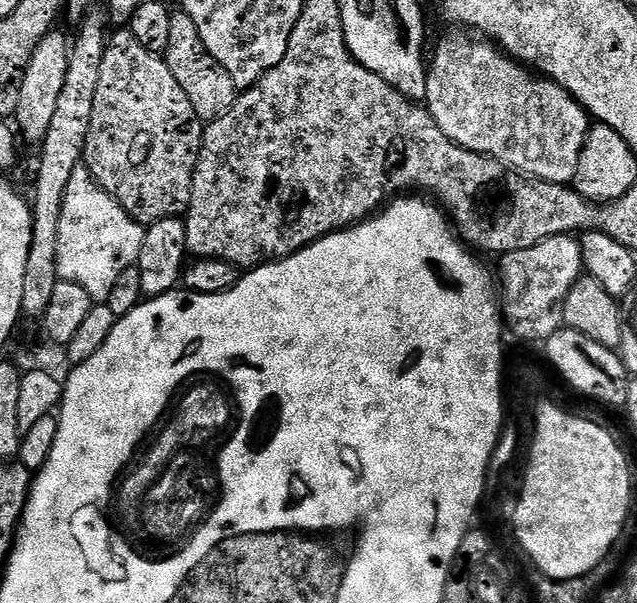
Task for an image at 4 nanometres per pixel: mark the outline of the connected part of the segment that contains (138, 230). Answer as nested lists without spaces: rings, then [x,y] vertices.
[[[81,164],[74,168],[70,182],[66,184],[66,194],[62,200],[62,214],[58,216],[58,276],[62,282],[78,284],[86,292],[90,292],[93,303],[107,303],[114,283],[122,277],[126,268],[136,265],[138,256],[142,252],[142,240],[145,227],[128,215],[126,208],[110,196],[92,178],[87,166]]]

